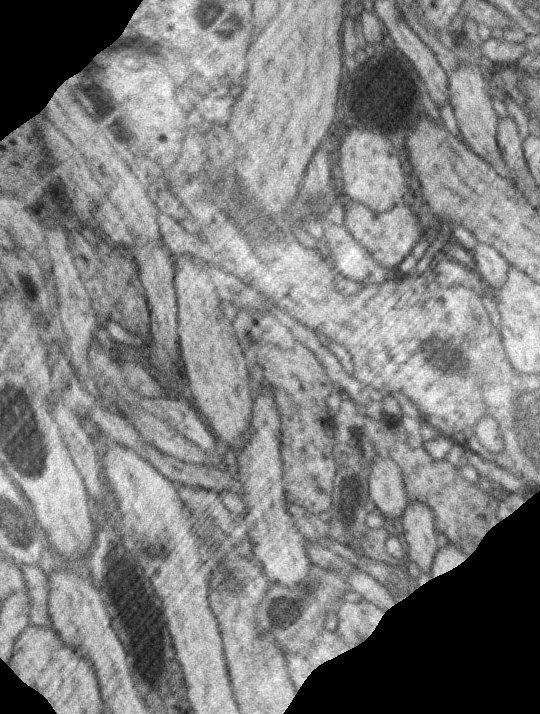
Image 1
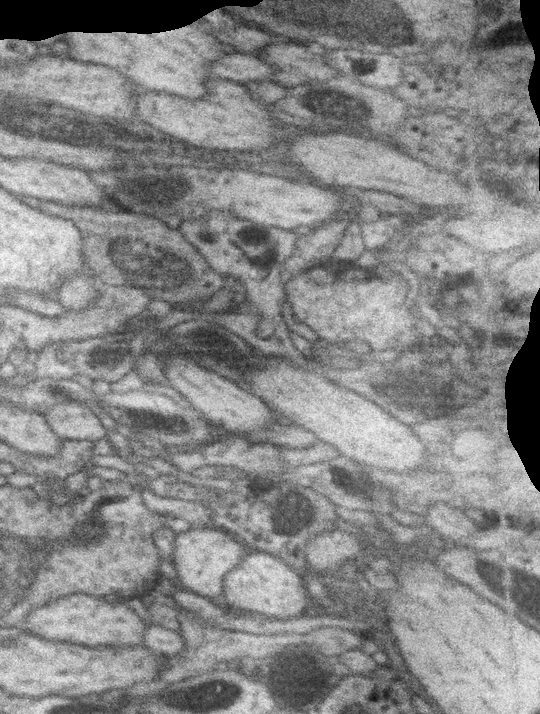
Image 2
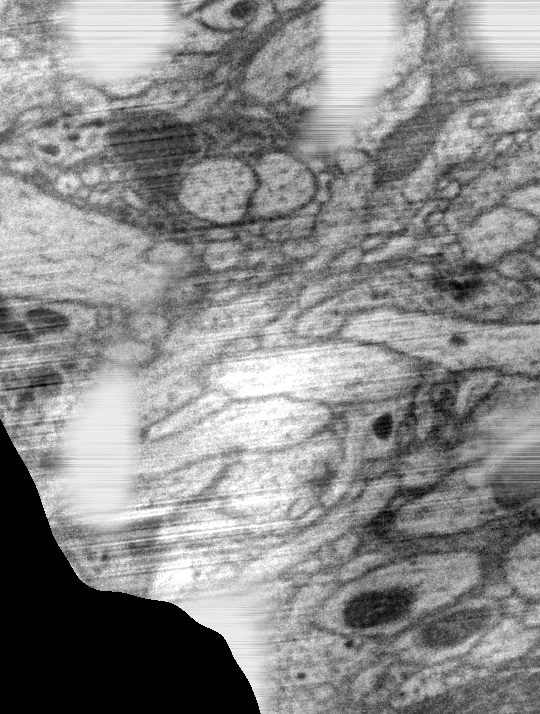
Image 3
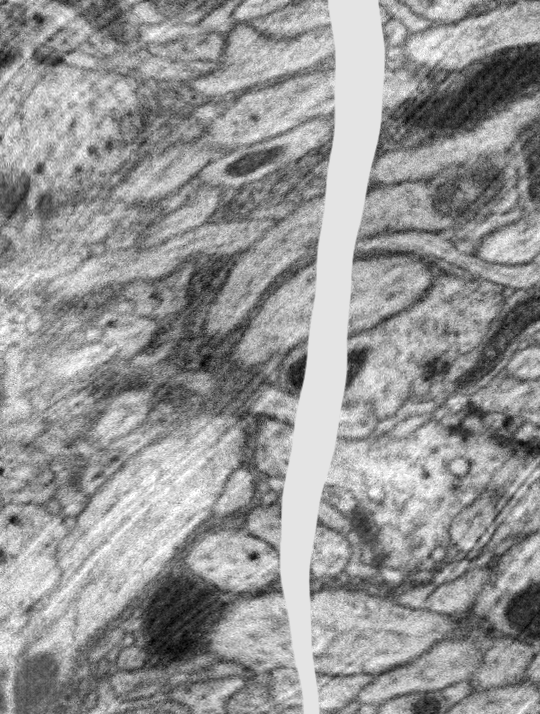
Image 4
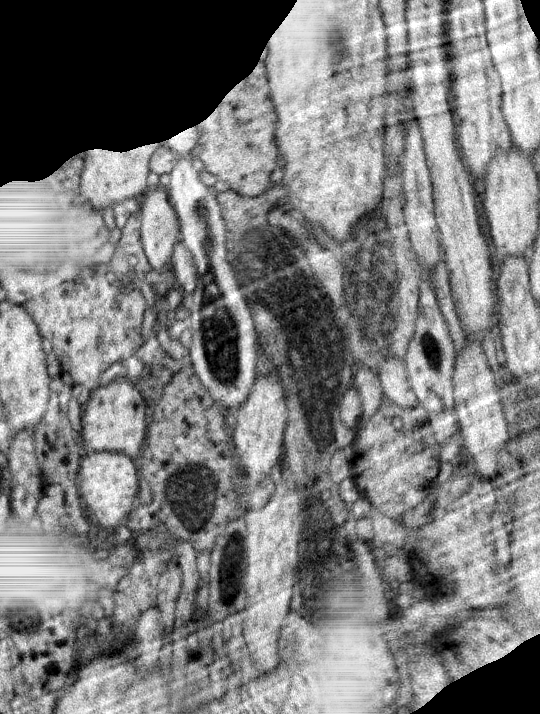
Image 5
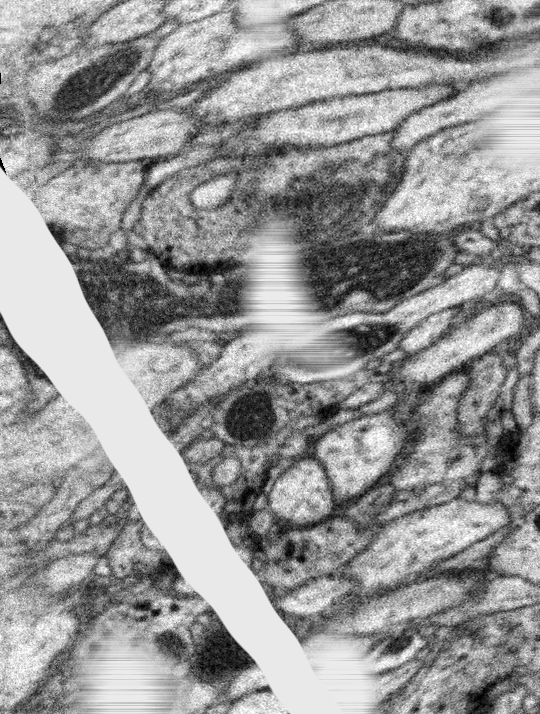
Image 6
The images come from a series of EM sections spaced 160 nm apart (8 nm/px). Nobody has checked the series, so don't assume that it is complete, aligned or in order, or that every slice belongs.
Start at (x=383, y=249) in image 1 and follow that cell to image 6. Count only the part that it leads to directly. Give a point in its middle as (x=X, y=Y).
(x=356, y=454)

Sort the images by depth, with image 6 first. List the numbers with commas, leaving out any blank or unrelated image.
6, 5, 2, 3, 1, 4

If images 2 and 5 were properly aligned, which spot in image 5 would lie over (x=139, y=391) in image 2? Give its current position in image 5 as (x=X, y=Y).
(x=240, y=293)

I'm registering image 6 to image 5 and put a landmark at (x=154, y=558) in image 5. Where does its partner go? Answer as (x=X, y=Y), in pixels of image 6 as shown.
(x=220, y=480)

